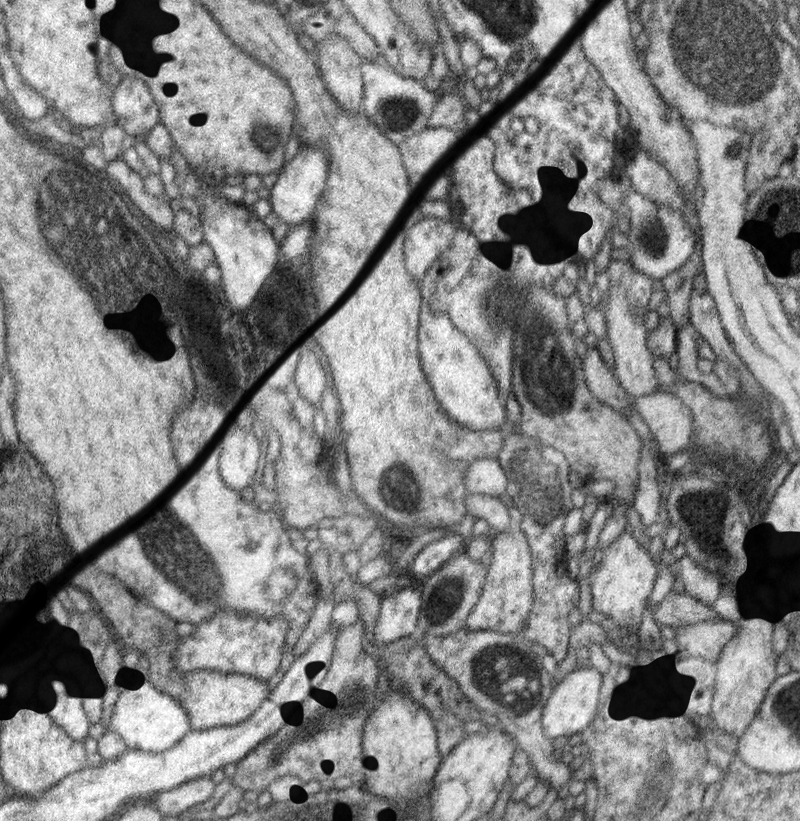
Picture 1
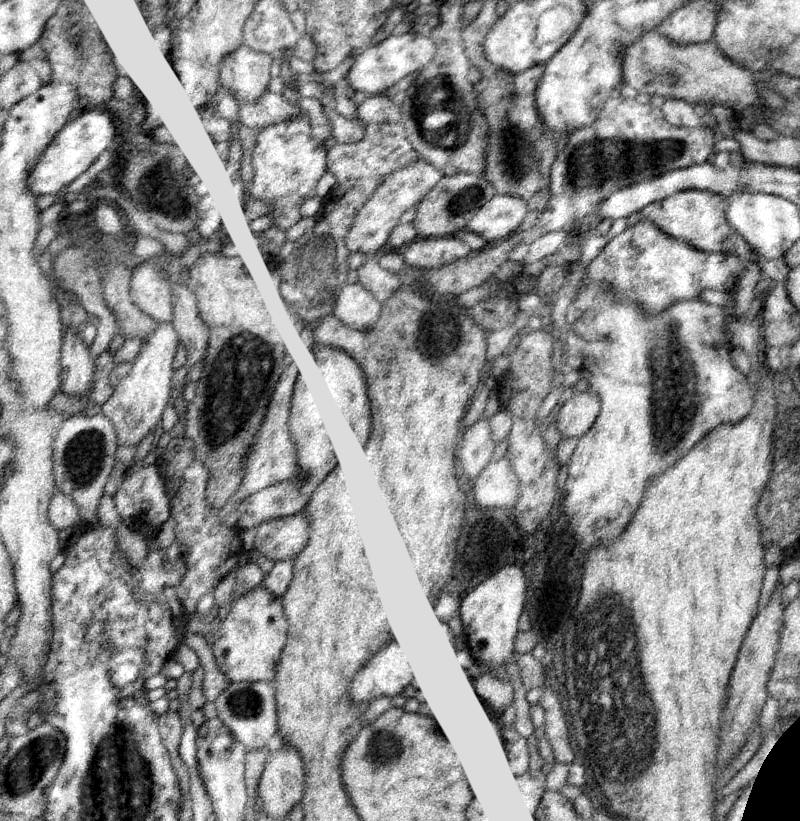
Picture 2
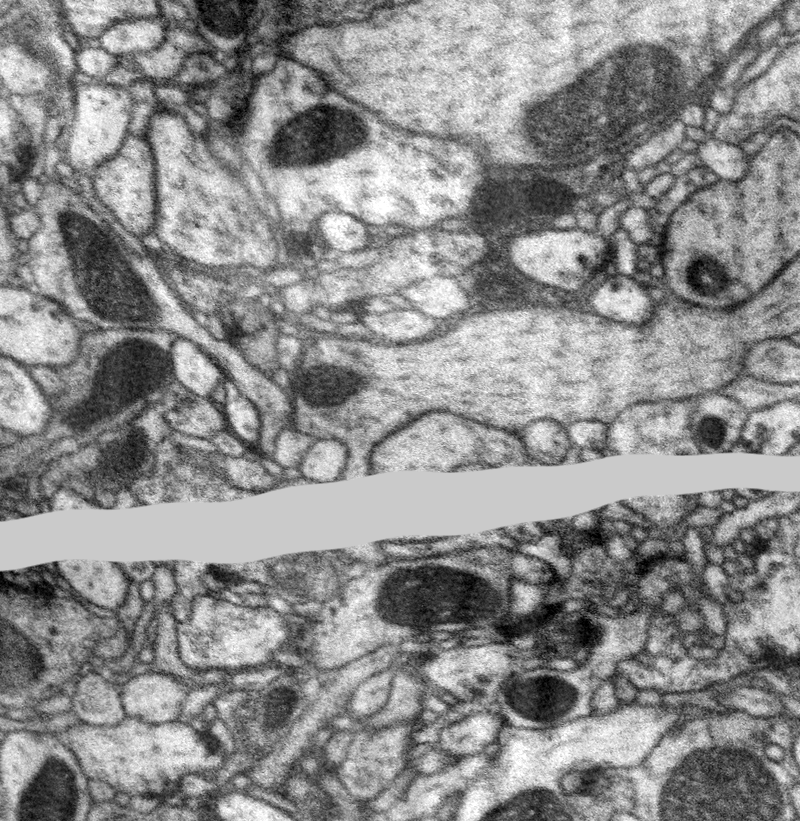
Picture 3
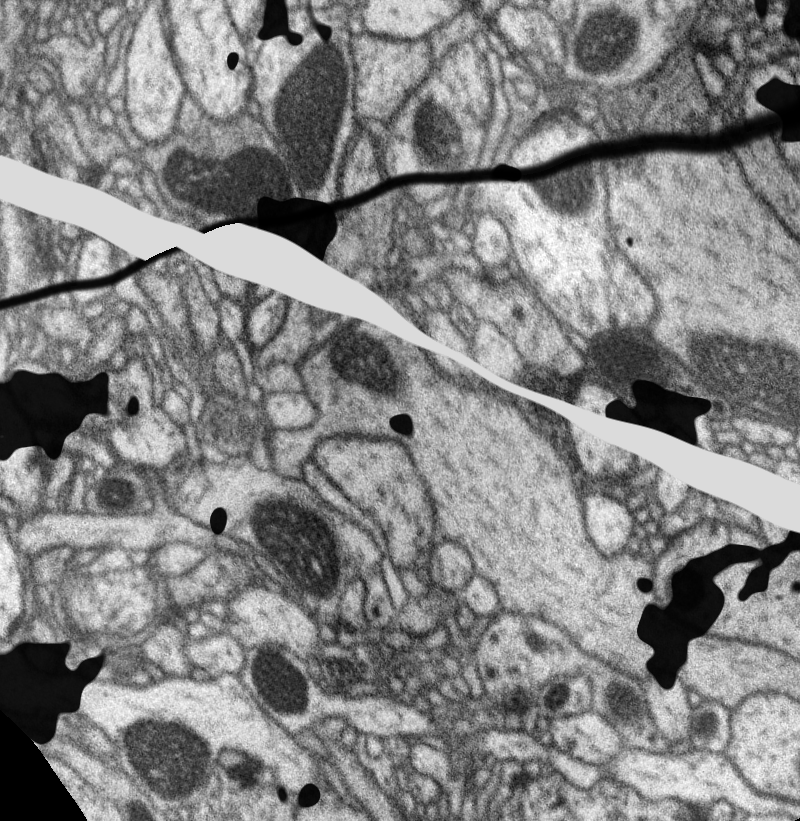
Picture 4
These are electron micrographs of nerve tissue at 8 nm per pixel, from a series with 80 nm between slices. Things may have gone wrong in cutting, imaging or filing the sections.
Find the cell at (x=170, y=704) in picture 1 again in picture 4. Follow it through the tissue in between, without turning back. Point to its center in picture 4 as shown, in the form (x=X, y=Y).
(x=406, y=12)

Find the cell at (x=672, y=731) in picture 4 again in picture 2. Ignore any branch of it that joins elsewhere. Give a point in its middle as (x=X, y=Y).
(x=280, y=787)

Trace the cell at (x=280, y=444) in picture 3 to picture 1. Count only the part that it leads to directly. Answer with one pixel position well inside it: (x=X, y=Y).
(x=491, y=509)

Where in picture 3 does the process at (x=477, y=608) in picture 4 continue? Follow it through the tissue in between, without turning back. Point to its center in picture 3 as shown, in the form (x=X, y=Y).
(x=590, y=434)

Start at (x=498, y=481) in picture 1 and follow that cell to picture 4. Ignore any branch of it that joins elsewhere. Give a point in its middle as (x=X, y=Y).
(x=291, y=410)

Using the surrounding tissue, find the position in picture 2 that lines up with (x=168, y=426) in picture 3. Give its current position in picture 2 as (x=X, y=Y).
(x=452, y=173)

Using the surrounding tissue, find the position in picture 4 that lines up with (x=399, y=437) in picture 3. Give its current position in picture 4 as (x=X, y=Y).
(x=355, y=447)

